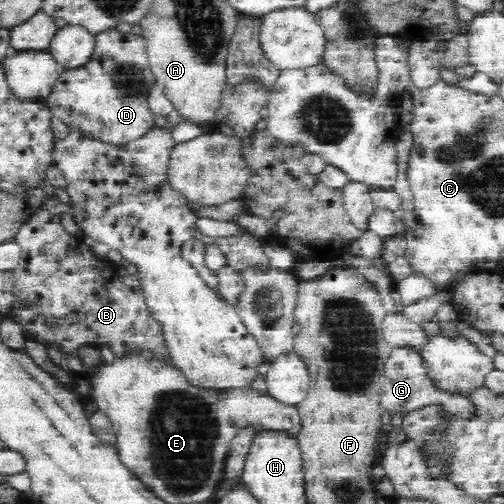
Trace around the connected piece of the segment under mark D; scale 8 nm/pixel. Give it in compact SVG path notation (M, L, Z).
M110 28L98 33L95 40L96 49L93 60L80 68L61 71L53 94L46 101L47 106L52 115L58 115L67 125L82 125L84 131L88 131L92 137L98 137L102 141L125 143L130 139L140 138L154 126L146 94L155 81L150 65L148 65L144 38L136 30L122 34L115 28Z

